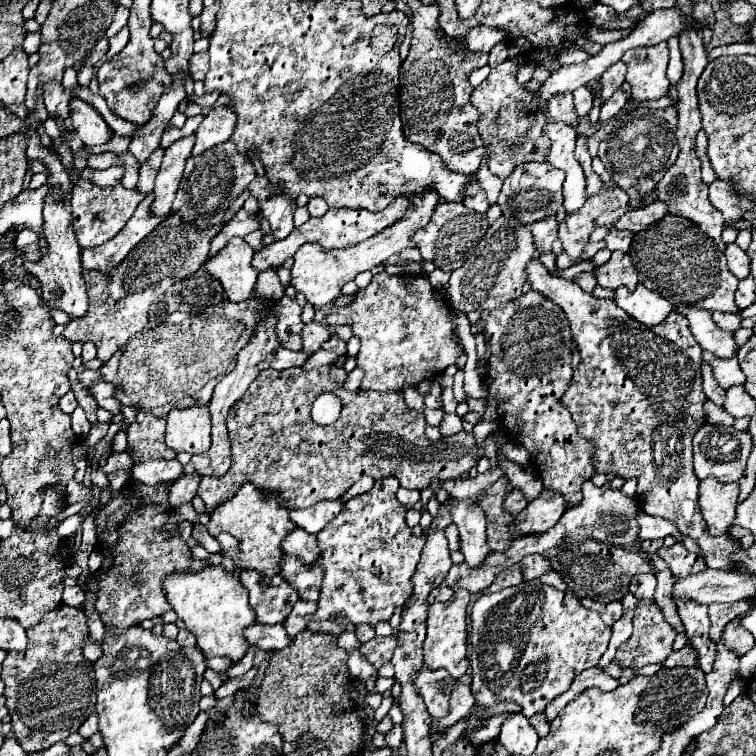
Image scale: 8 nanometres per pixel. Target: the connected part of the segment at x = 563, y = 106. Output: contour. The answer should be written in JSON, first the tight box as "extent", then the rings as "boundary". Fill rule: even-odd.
{"extent":[546,92,576,128],"boundary":[[[570,92],[556,94],[554,98],[550,98],[546,102],[546,110],[554,122],[566,122],[576,128],[576,110],[574,110],[574,100]]]}

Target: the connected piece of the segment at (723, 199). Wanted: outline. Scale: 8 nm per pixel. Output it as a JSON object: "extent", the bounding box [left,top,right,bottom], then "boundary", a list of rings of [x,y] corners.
{"extent":[710,180,750,222],"boundary":[[[716,180],[714,184],[710,184],[710,202],[716,210],[722,212],[726,222],[740,220],[742,214],[746,212],[746,206],[750,206],[750,202],[734,196],[730,184],[726,184],[722,180]]]}

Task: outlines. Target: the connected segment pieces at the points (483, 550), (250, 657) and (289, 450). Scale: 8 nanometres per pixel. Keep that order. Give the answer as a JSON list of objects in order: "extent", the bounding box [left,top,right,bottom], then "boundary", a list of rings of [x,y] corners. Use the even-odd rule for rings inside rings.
[{"extent":[446,500,492,568],"boundary":[[[446,500],[452,520],[460,530],[462,554],[470,568],[480,566],[492,552],[486,540],[486,514],[480,506],[472,506],[470,500]]]},{"extent":[227,646,257,679],"boundary":[[[250,646],[247,653],[242,658],[242,660],[228,669],[227,677],[232,679],[232,678],[242,676],[246,672],[248,672],[254,666],[253,660],[254,660],[256,650],[257,650],[256,646]]]},{"extent":[198,366,480,512],"boundary":[[[322,366],[322,368],[314,368],[314,370],[310,370],[310,372],[306,372],[306,370],[302,370],[302,368],[264,370],[264,372],[250,384],[250,390],[246,390],[246,394],[244,394],[244,396],[232,406],[232,410],[230,410],[230,418],[228,418],[228,434],[230,434],[230,442],[232,442],[232,466],[230,466],[230,470],[228,470],[222,478],[212,478],[212,476],[202,478],[198,496],[206,502],[206,512],[212,512],[214,506],[220,506],[222,502],[230,500],[230,498],[236,494],[236,490],[238,490],[244,482],[254,484],[260,492],[278,494],[282,506],[286,506],[286,508],[290,508],[290,510],[296,510],[296,508],[308,508],[308,506],[318,504],[318,502],[322,502],[322,500],[336,500],[336,498],[340,498],[340,496],[342,496],[354,482],[358,482],[364,474],[370,476],[370,478],[374,478],[374,480],[386,478],[386,476],[396,476],[396,478],[400,480],[400,486],[422,490],[422,488],[426,488],[426,486],[430,484],[432,478],[438,478],[438,480],[460,478],[462,474],[466,474],[470,468],[474,468],[474,466],[478,464],[478,460],[480,460],[480,454],[478,454],[480,446],[478,446],[478,442],[474,440],[474,434],[472,434],[472,432],[464,432],[464,430],[462,430],[462,432],[458,432],[458,434],[454,434],[454,436],[450,436],[450,438],[440,438],[438,442],[430,442],[425,436],[424,430],[427,423],[424,414],[420,414],[420,412],[408,408],[406,402],[404,402],[402,392],[396,392],[396,390],[388,390],[388,392],[370,392],[370,390],[348,392],[348,390],[342,386],[344,380],[346,380],[346,370],[344,370],[344,368],[338,368],[338,366]],[[324,392],[336,394],[336,396],[340,398],[340,402],[342,402],[342,412],[340,412],[338,420],[336,420],[334,424],[330,424],[330,426],[318,426],[318,424],[312,422],[312,416],[310,416],[312,402],[314,402],[320,394],[324,394]]]}]

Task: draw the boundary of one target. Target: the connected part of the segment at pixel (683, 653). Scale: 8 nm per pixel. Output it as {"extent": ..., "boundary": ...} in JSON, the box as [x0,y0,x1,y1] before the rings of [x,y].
{"extent":[664,646,696,668],"boundary":[[[684,646],[680,650],[674,650],[664,662],[664,668],[676,668],[676,666],[696,666],[696,650],[690,650],[690,646]]]}

